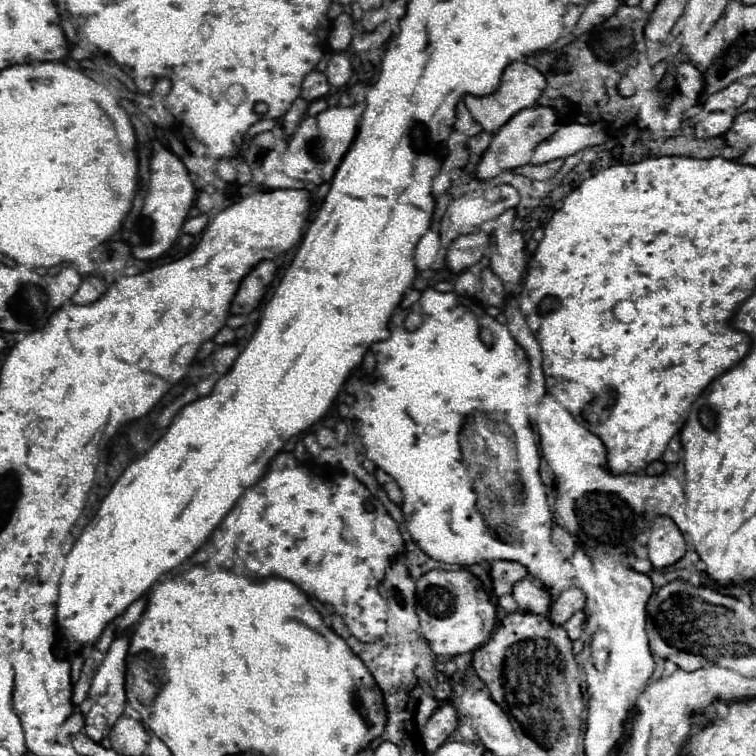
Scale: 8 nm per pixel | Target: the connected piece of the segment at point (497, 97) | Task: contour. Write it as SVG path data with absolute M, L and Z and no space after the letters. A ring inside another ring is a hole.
M517 60L513 64L509 64L503 72L503 80L501 80L501 86L493 92L493 94L487 94L487 96L473 96L473 94L465 94L463 96L463 102L467 104L473 120L483 128L483 130L489 130L489 132L495 132L499 130L511 116L515 116L517 112L525 110L525 108L533 108L541 90L545 86L545 80L543 76L530 66L525 61Z

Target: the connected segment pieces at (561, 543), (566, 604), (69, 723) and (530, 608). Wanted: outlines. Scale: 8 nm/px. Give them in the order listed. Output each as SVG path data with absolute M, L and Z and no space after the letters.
M553 526L553 544L561 550L561 552L565 552L567 556L571 556L573 554L573 550L575 550L575 540L573 540L573 536L563 528L563 526Z
M569 588L565 592L561 592L561 596L549 606L549 612L545 614L547 620L553 624L553 626L563 626L571 614L575 614L581 604L583 604L583 592L579 588Z
M75 710L73 712L73 716L69 716L69 720L65 720L65 724L63 724L65 728L67 728L67 732L71 732L71 734L77 734L77 732L81 732L83 730L83 726L85 726L85 714L81 712L81 710Z
M521 578L513 584L511 594L523 612L533 612L533 614L545 614L549 606L549 596L545 588L541 588L535 580L531 578Z

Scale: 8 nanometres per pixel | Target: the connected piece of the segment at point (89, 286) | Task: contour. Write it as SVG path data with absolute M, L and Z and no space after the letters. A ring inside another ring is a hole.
M85 276L79 290L71 298L73 304L91 304L105 292L105 282L99 276Z

